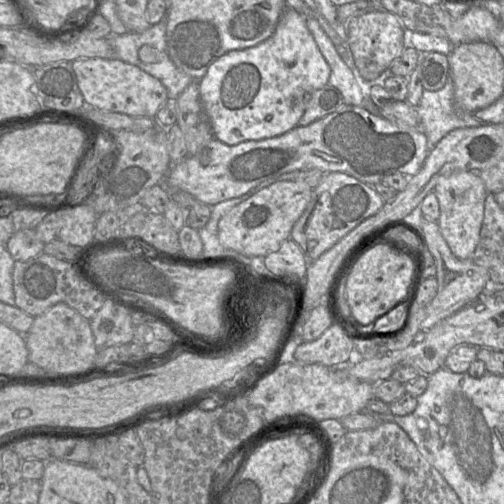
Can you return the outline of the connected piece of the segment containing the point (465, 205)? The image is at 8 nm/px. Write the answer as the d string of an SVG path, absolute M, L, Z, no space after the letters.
M455 171L447 176L441 176L433 192L440 208L437 224L451 252L461 260L473 259L480 239L485 200L488 195L483 180L473 171Z

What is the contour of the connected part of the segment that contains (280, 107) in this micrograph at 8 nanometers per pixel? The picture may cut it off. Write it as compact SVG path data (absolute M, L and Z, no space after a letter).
M286 7L272 36L255 46L225 53L199 79L200 98L214 138L227 145L237 145L284 134L298 125L312 93L329 84L330 74L330 66L307 27L306 17Z

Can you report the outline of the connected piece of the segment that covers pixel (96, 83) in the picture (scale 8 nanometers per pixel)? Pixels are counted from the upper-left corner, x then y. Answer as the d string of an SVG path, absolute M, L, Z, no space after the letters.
M80 58L72 62L72 68L84 101L104 111L155 118L169 98L167 88L157 78L118 58Z

